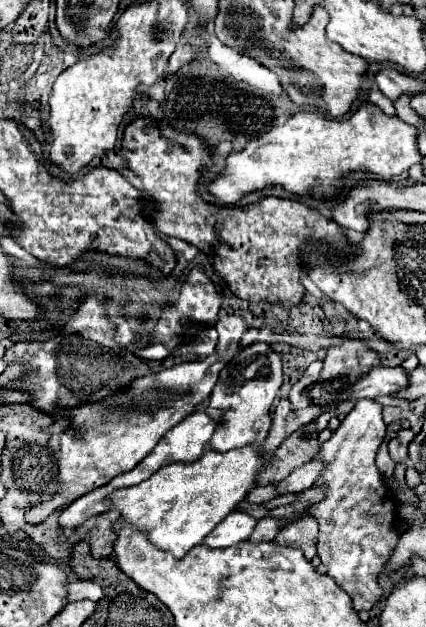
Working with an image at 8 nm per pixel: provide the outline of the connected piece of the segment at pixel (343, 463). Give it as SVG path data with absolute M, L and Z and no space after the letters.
M360 399L360 401L356 401L356 405L354 405L354 409L344 417L344 421L340 423L340 427L334 431L334 435L326 441L326 443L322 443L322 447L320 447L320 451L318 451L318 455L316 455L316 459L322 459L322 461L326 461L328 463L328 469L324 469L324 473L318 477L318 481L316 481L316 485L326 485L326 499L324 501L320 501L320 503L314 503L312 507L310 507L310 515L314 515L316 517L316 521L318 521L318 525L320 525L320 535L318 535L318 557L320 557L320 561L322 561L322 565L326 565L326 569L328 569L328 575L352 597L352 607L354 607L354 611L370 611L372 609L372 605L378 601L378 597L382 595L382 589L378 587L378 575L380 575L380 569L384 567L384 563L388 561L388 557L392 555L392 549L396 547L396 541L398 541L398 533L394 533L394 529L396 529L396 517L394 517L394 513L396 513L396 501L384 501L384 497L386 497L386 493L388 493L388 487L384 485L384 479L382 479L382 475L380 475L380 471L378 471L378 467L376 467L376 453L378 453L378 447L380 447L380 443L384 441L384 435L386 435L386 423L384 423L384 419L382 419L382 405L376 401L376 399Z

